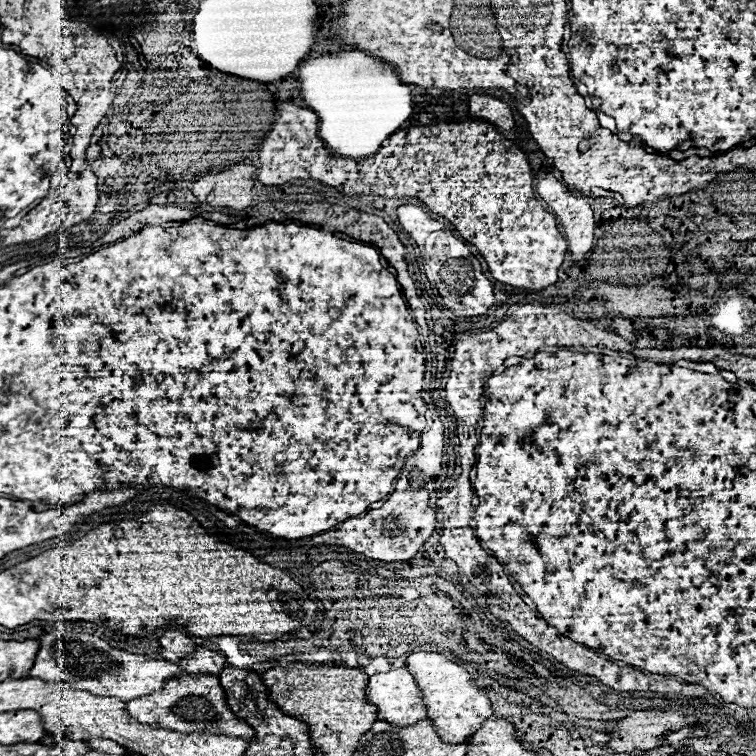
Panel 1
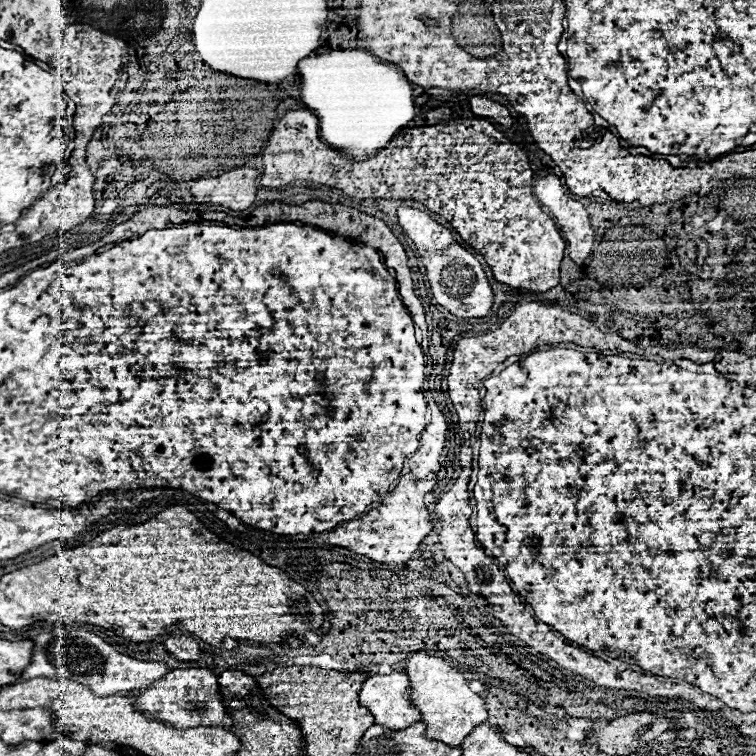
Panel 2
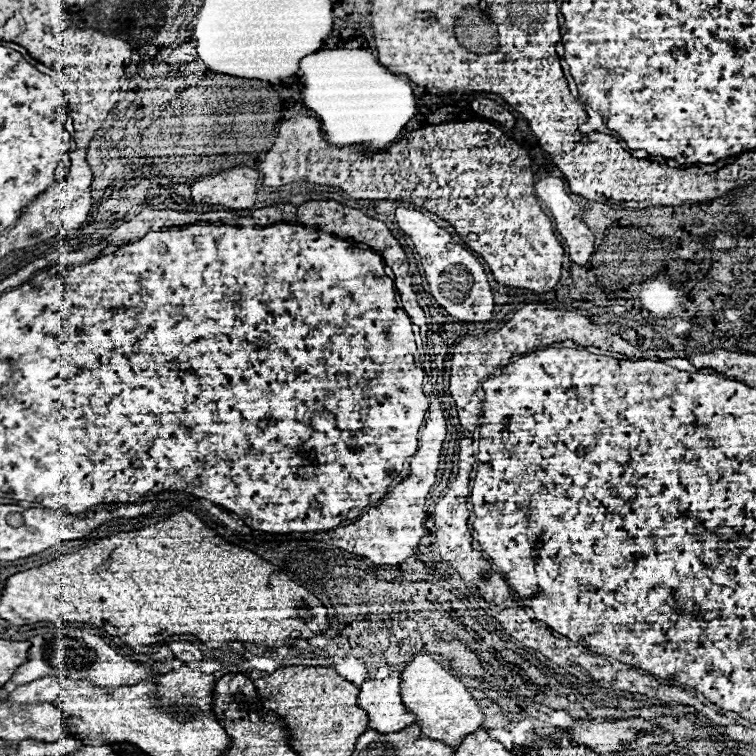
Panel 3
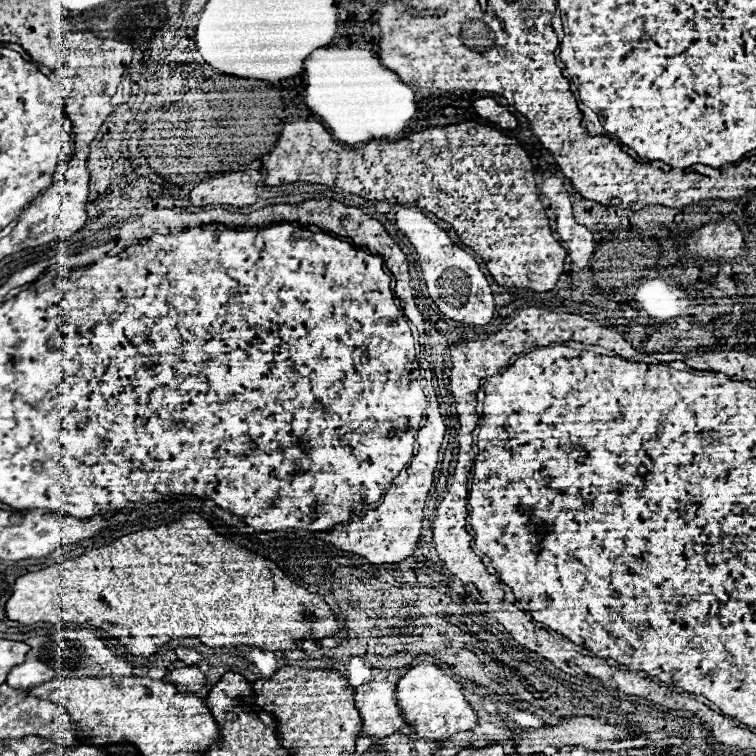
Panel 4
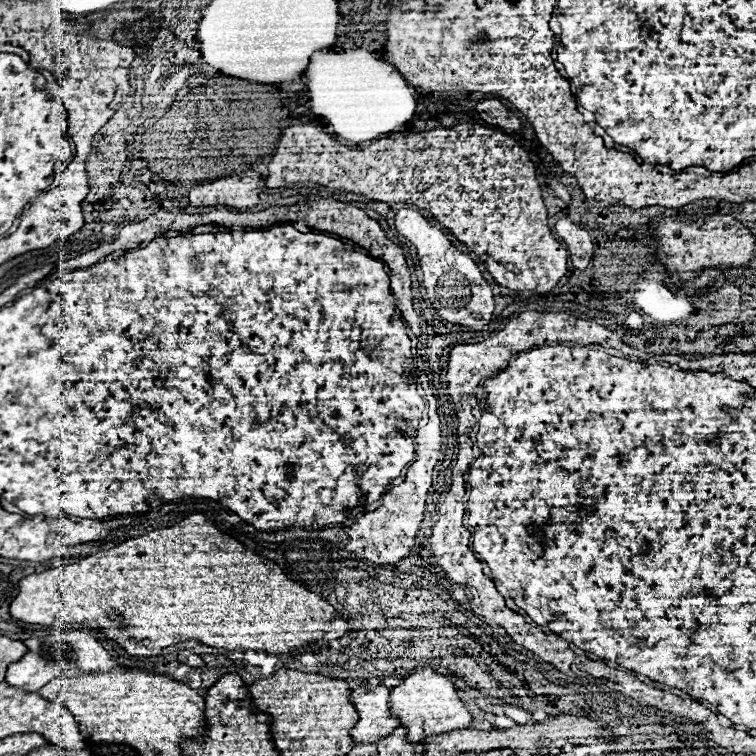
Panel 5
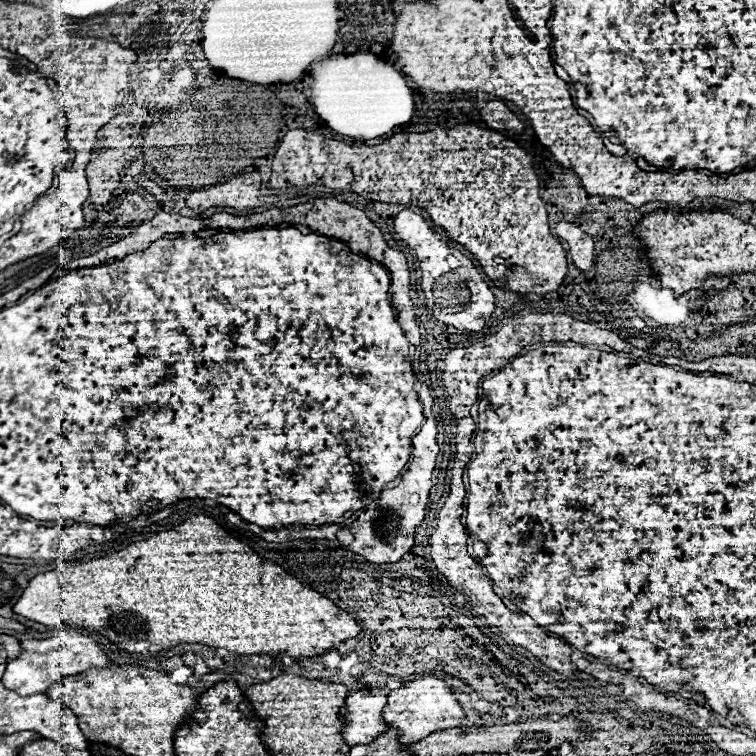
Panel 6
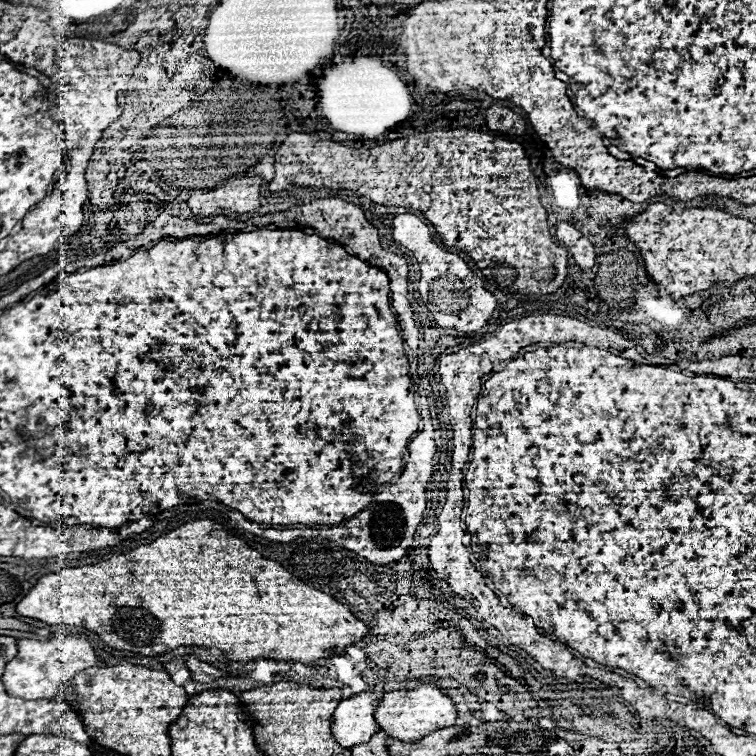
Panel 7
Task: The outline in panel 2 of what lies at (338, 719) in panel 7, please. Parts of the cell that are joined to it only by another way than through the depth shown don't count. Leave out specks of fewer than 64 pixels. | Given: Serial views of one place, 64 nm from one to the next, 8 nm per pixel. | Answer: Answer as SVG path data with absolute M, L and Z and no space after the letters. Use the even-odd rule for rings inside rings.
M392 672L388 676L368 676L360 690L360 704L370 708L374 724L390 730L406 728L420 722L422 716L408 700L410 684L404 672Z

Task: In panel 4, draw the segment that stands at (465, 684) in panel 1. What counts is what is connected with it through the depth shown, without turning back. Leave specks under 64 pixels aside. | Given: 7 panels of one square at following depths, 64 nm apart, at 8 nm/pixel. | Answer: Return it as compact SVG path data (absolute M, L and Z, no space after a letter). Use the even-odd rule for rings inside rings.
M426 658L420 664L408 668L408 672L400 678L396 686L396 700L404 720L414 726L418 738L444 740L454 736L456 732L472 730L476 726L476 712L464 700L460 684L446 676L442 668L428 662Z

